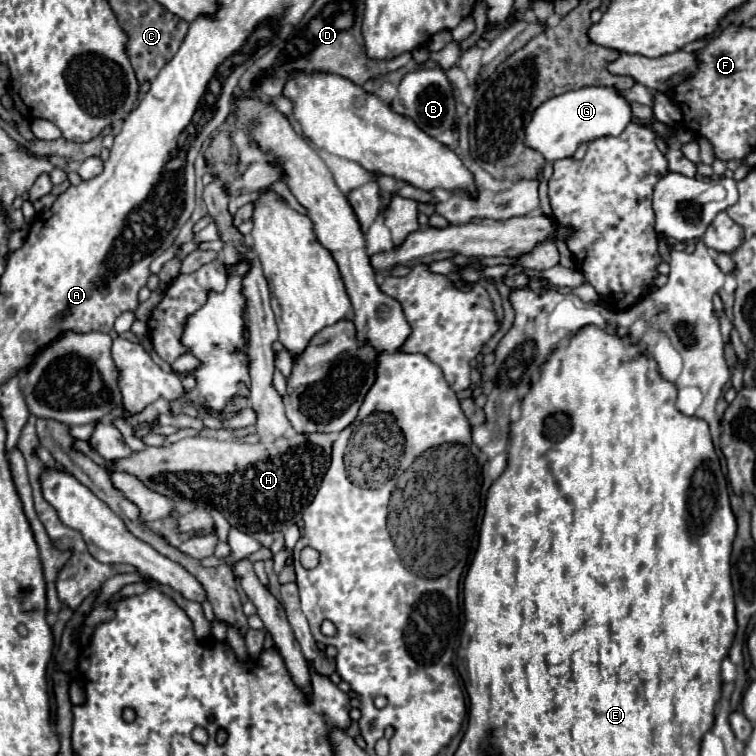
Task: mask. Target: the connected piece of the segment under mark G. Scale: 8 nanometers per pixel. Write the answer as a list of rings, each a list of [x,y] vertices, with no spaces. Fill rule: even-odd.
[[[579,88],[573,92],[565,92],[561,96],[549,98],[535,112],[531,122],[525,128],[525,146],[539,150],[545,158],[543,181],[539,185],[540,206],[546,216],[555,218],[548,197],[548,179],[551,168],[561,158],[571,158],[581,144],[589,144],[601,136],[619,136],[625,126],[631,122],[629,102],[619,96],[617,88]]]

